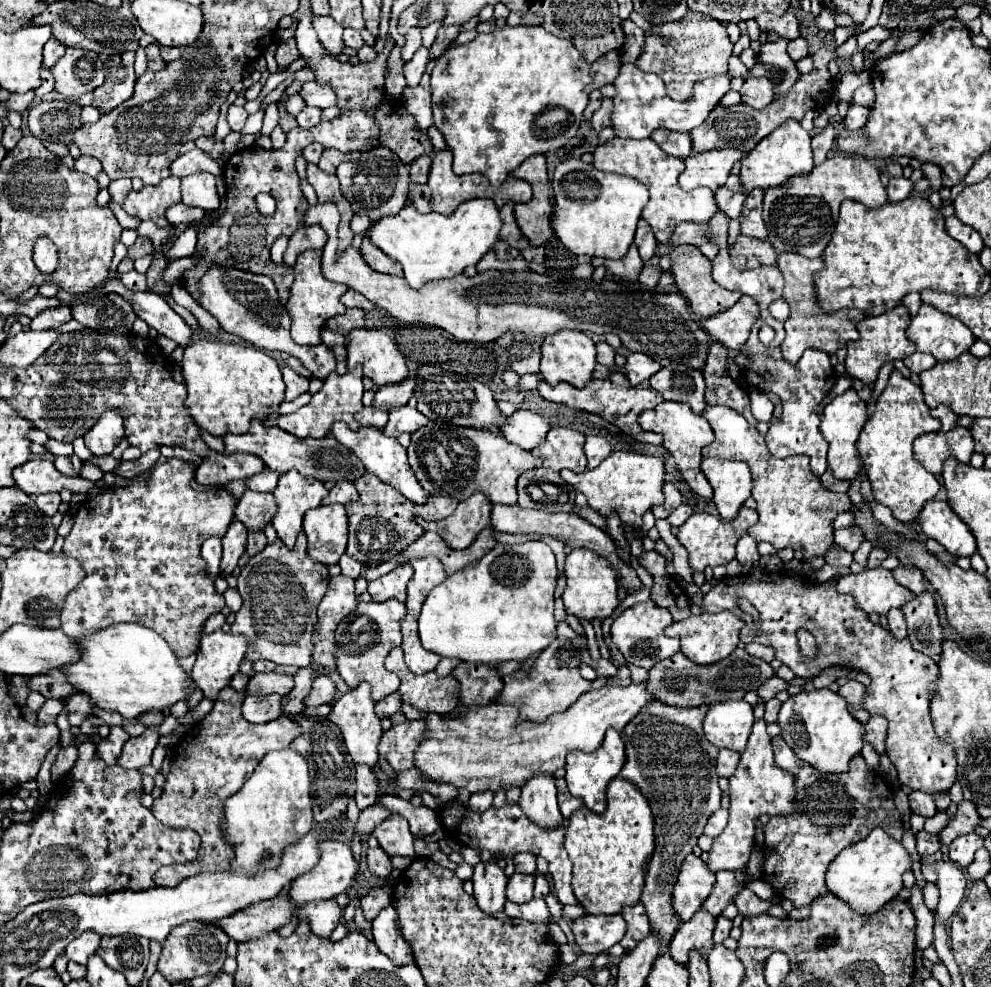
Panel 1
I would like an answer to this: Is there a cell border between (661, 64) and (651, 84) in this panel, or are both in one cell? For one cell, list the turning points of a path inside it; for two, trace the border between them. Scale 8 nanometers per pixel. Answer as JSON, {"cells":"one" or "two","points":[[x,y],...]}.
{"cells":"two","points":[[636,64],[643,72],[652,72],[660,76],[665,83],[666,92],[670,98],[678,102],[688,100]]}

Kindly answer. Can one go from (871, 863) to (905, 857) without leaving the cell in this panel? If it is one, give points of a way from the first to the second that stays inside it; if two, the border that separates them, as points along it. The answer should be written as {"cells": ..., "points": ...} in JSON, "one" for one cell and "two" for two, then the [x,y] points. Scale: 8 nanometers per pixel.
{"cells":"one","points":[[888,856]]}

